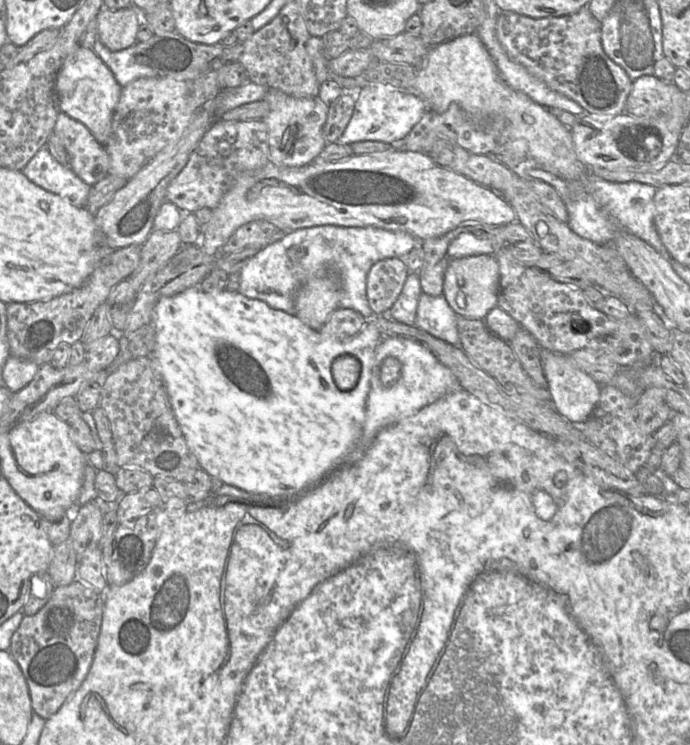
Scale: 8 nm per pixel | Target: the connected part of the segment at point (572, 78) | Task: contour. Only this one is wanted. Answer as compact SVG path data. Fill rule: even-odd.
M587 5L557 17L534 18L511 11L500 11L496 21L497 39L512 61L522 65L528 73L578 103L587 114L615 116L625 111L632 80L626 72L604 52L601 44L601 21L597 20Z

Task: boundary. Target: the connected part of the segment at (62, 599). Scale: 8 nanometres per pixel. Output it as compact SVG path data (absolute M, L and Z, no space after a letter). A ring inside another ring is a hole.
M82 581L54 588L50 600L34 615L22 619L11 637L9 652L20 667L29 689L32 710L44 719L54 716L77 692L92 666L103 618L104 595Z

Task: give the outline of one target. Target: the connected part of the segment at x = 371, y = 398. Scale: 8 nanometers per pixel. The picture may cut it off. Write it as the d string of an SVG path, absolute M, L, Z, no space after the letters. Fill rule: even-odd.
M381 337L375 351L375 365L371 376L371 389L368 395L366 419L363 428L363 440L370 443L378 432L403 419L416 414L440 398L462 389L453 373L425 346L405 337ZM387 357L393 357L400 363L395 381L385 386L380 380L380 367Z

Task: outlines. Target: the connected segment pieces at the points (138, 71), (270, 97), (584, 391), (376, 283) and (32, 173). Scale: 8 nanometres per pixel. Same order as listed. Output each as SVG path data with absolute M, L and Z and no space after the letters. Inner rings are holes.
M98 39L92 50L111 70L121 87L139 78L160 77L152 68L136 62L133 46L120 51L112 51Z
M268 89L264 98L269 111L262 119L268 131L268 156L274 164L282 167L301 167L313 162L327 145L323 134L328 107L316 97L301 97L286 94L278 89Z
M544 348L540 351L544 375L554 402L553 408L569 423L580 424L590 416L595 408L601 394L601 386L573 365L565 355Z
M398 258L383 260L372 269L366 293L375 316L387 316L398 299L408 274L406 265Z
M47 146L35 154L22 172L44 190L59 195L71 205L85 207L91 186L83 182L69 167L57 162Z

